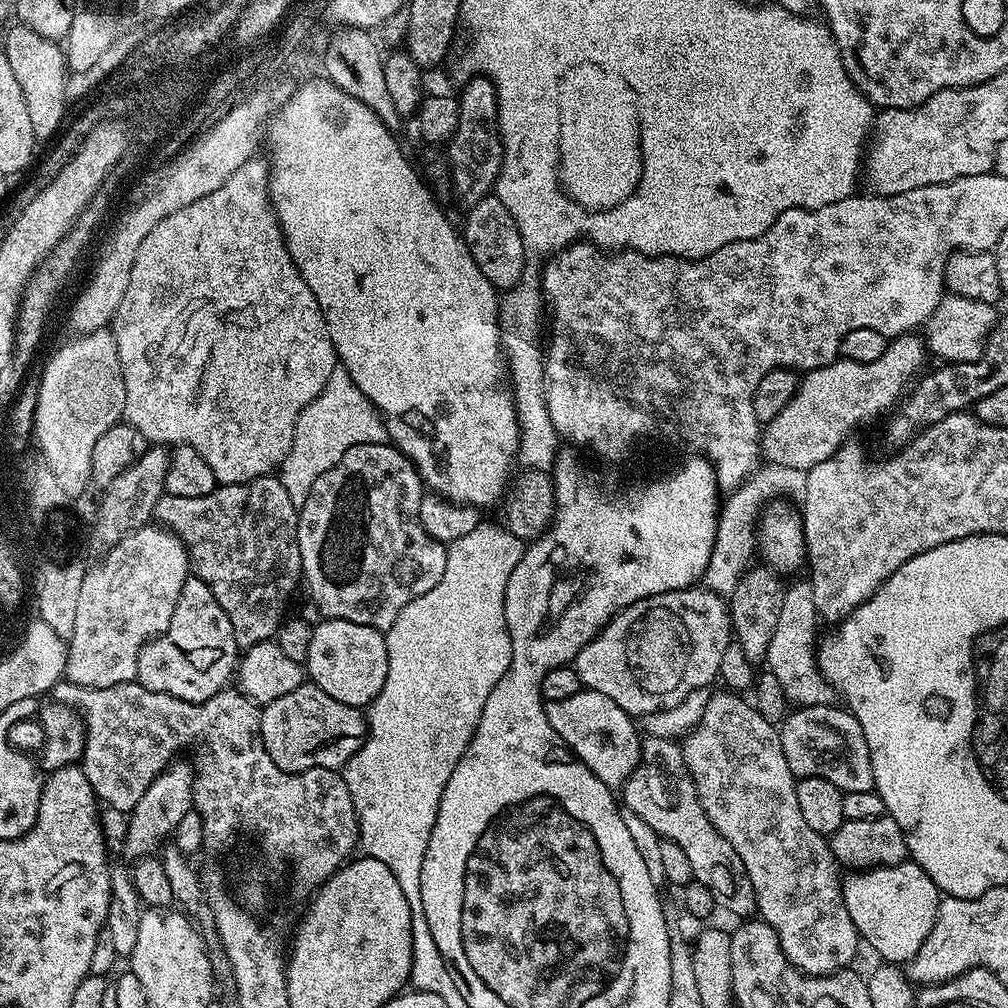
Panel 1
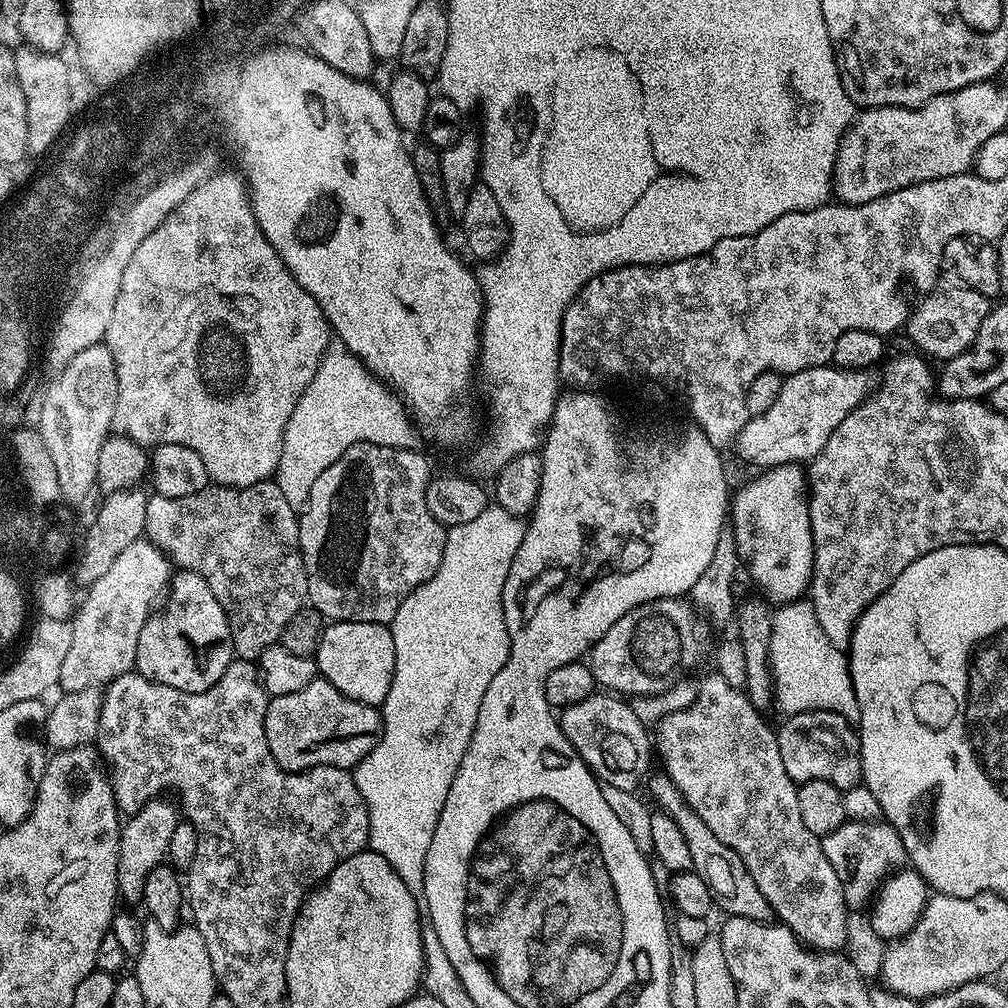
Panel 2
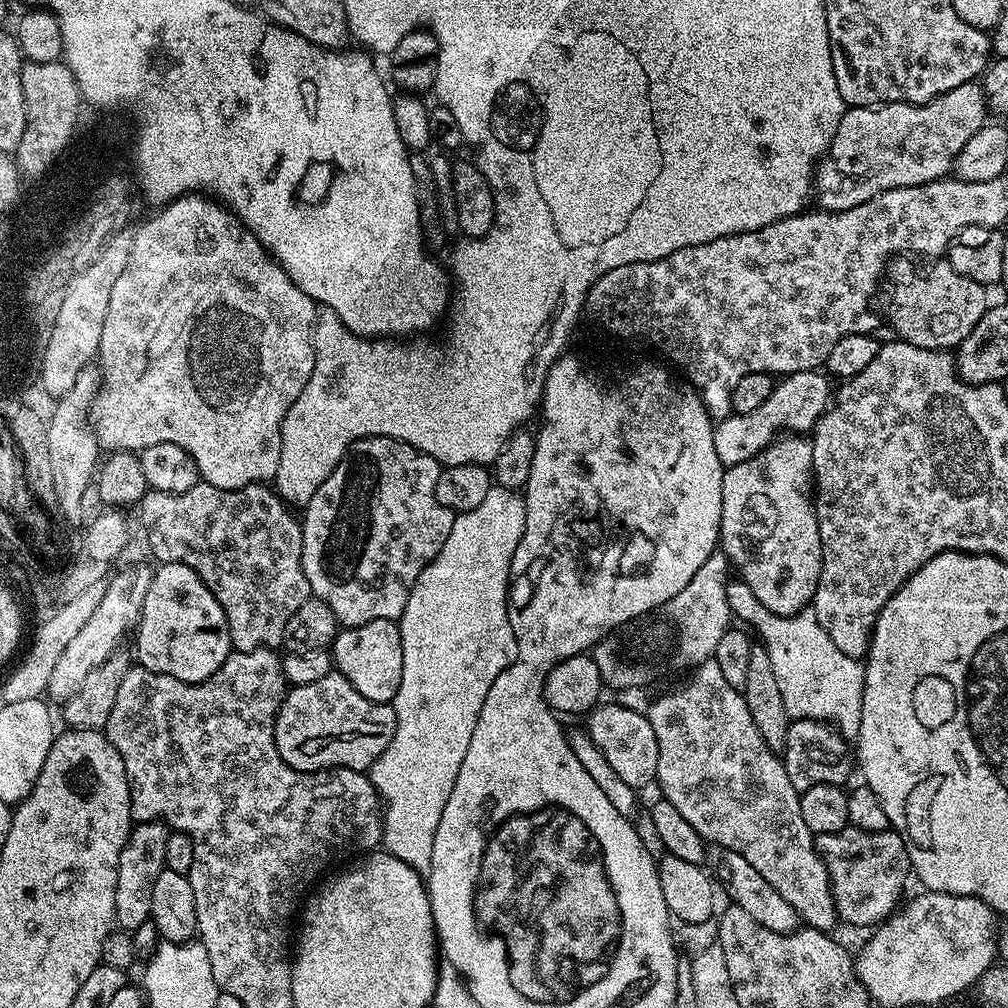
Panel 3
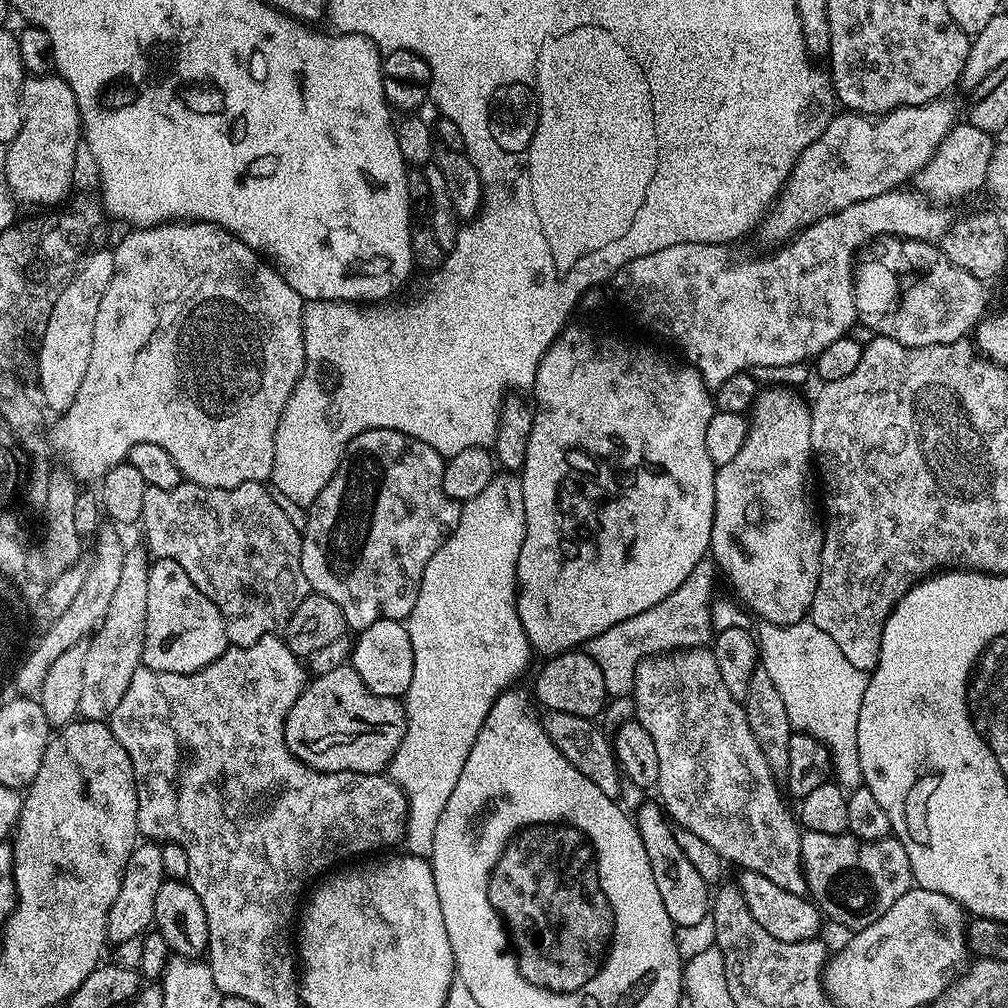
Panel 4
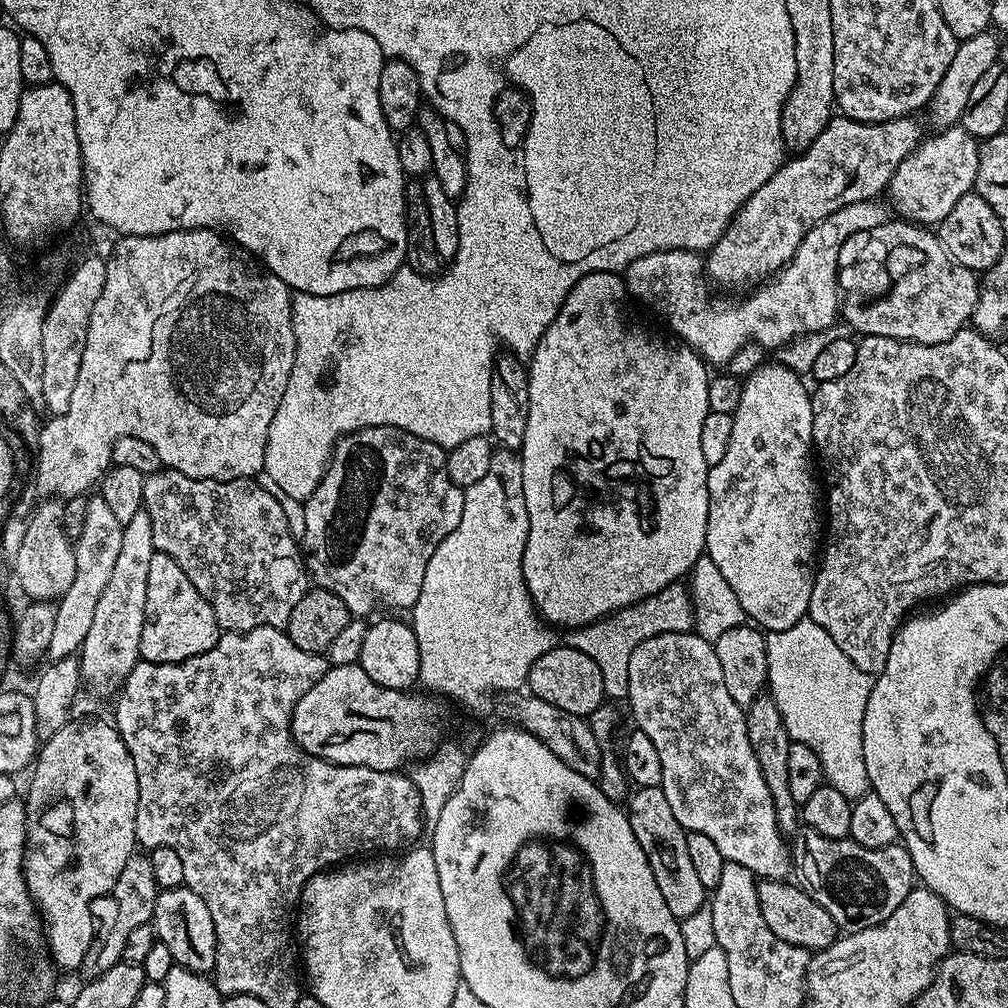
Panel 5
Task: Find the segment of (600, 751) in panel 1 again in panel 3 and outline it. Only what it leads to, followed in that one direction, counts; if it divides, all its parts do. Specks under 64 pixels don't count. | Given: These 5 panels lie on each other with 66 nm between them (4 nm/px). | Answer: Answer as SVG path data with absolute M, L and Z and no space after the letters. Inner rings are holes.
M604 702L587 713L586 731L602 750L606 762L614 766L614 774L626 782L626 786L637 790L643 790L649 783L650 785L656 779L658 770L658 738L654 738L654 726L650 726L647 715L643 712L626 710L614 702Z

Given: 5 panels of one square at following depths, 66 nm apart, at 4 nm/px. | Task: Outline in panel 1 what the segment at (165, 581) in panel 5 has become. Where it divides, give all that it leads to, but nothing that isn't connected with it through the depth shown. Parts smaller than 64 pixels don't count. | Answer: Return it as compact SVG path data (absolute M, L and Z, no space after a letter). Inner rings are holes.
M189 578L182 586L182 594L178 594L170 626L166 626L163 634L155 640L142 646L135 683L158 694L182 698L182 702L201 704L229 687L237 671L237 663L234 626L230 626L226 610L218 606L218 598L210 594L210 586L206 586L206 582Z

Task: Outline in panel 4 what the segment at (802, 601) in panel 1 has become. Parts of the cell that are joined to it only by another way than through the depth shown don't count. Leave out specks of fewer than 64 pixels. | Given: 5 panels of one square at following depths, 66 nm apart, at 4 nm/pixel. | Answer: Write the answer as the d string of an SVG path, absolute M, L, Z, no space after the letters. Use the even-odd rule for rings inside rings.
M805 618L793 624L759 625L758 660L770 674L774 686L778 686L778 694L782 694L782 703L786 706L786 718L790 718L793 729L797 732L809 732L828 748L832 755L832 771L841 788L851 790L864 783L862 762L858 758L858 714L862 710L862 698L866 698L866 686L869 673L858 670L846 659L846 654L838 650L834 638L826 634L826 630L818 630L811 619Z

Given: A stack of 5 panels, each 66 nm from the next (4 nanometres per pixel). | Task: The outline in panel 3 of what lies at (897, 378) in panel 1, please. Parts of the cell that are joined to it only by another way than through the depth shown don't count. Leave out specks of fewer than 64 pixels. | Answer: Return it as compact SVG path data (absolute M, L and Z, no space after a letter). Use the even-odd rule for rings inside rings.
M823 371L790 372L781 380L784 381L781 384L779 381L773 387L770 398L766 398L766 402L762 402L758 410L750 410L750 414L733 412L731 416L724 417L713 427L714 451L718 453L718 458L725 466L744 464L748 460L753 460L762 449L777 439L781 430L787 430L792 434L811 433L820 417L828 411L834 396L834 388L833 385L828 385L829 377Z

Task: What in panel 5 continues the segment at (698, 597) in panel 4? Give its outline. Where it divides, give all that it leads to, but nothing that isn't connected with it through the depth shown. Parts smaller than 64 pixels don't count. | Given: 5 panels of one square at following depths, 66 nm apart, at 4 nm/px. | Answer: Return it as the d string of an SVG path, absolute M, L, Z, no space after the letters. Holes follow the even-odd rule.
M680 582L671 584L650 595L645 600L620 608L611 616L604 617L593 624L583 624L565 631L563 645L581 650L597 663L602 671L603 690L607 699L625 699L629 690L630 656L635 648L648 638L664 633L688 632L693 629L692 599L687 587Z

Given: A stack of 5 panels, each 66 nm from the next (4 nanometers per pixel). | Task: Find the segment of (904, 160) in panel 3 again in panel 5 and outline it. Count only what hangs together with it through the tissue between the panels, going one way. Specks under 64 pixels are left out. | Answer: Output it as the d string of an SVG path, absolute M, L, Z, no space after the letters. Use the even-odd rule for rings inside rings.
M843 114L833 115L810 148L793 155L793 160L785 159L770 182L760 186L741 206L728 229L706 253L707 279L713 285L759 286L792 261L802 238L834 210L879 197L899 164L921 143L920 128L914 121L901 118L867 124Z

